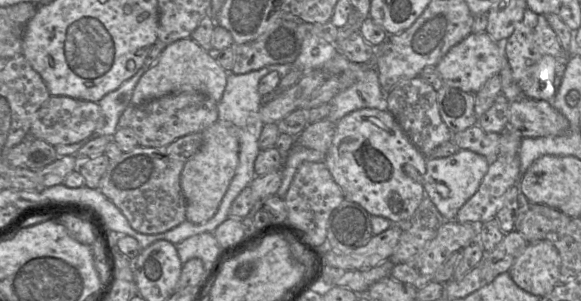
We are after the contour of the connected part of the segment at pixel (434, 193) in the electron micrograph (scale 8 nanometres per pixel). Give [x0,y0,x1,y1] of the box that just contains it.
[425,149,490,221]

